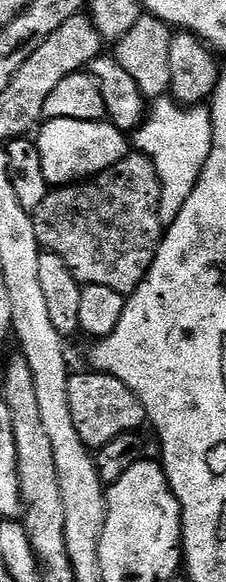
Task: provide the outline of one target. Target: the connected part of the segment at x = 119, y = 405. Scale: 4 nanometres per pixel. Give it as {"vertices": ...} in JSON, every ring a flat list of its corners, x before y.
{"vertices":[[87,371,68,377,70,414,82,442,89,449,99,450,106,442,110,442,110,438,118,438,118,434,143,429,146,424,144,407,135,394,122,382,118,382,118,378,107,376,104,372]]}

